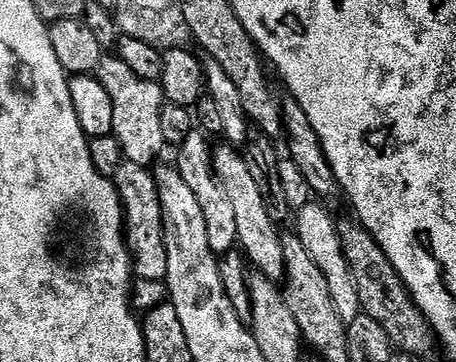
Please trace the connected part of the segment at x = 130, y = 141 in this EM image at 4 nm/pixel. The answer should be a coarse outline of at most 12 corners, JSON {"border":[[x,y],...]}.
{"border":[[115,55],[95,76],[115,103],[113,134],[145,168],[166,148],[160,82]]}

